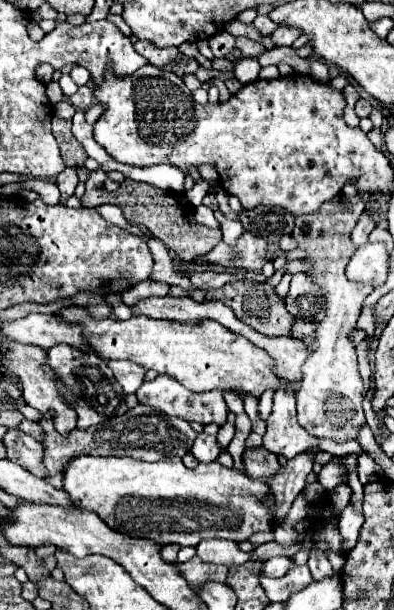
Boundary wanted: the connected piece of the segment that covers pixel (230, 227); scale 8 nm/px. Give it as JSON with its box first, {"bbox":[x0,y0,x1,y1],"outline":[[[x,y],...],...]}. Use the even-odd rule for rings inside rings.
{"bbox":[214,210,244,245],"outline":[[[216,210],[214,215],[221,226],[222,240],[229,245],[234,245],[244,231],[241,222],[227,219],[220,210]]]}

